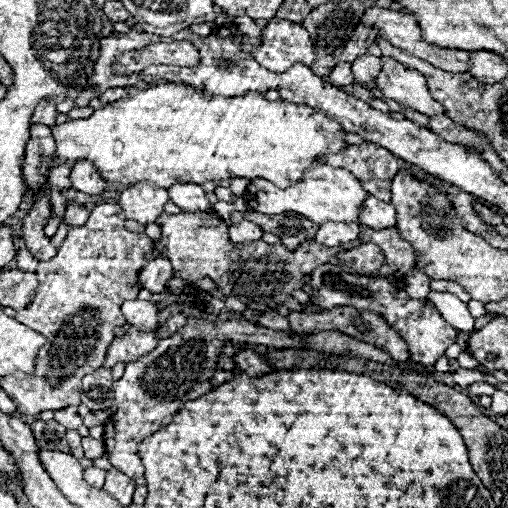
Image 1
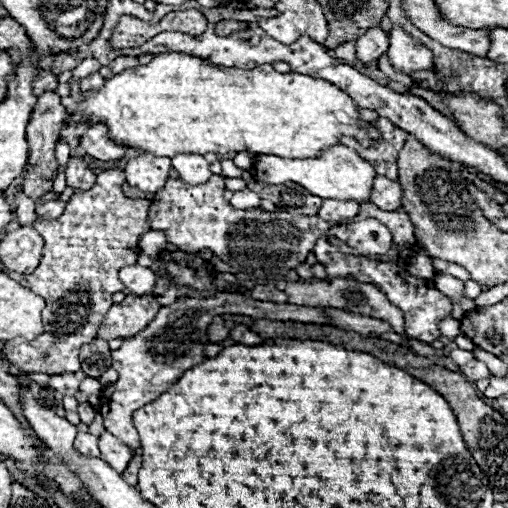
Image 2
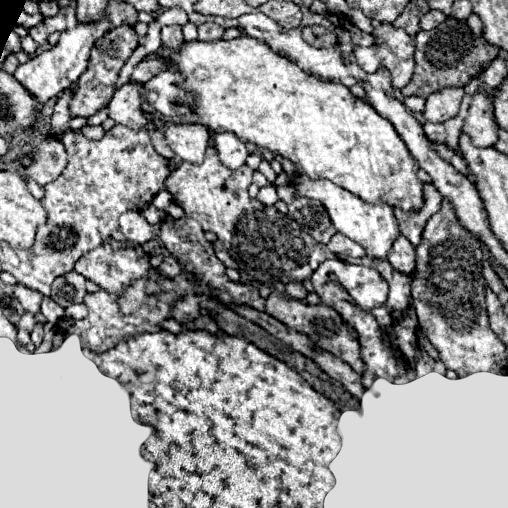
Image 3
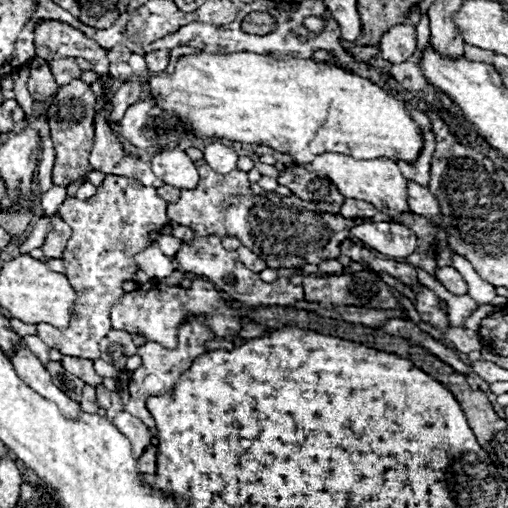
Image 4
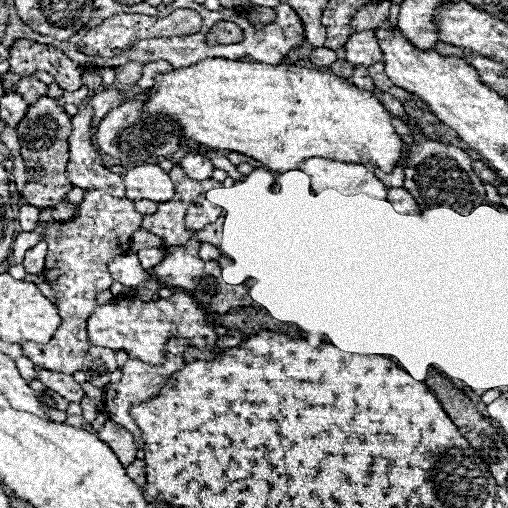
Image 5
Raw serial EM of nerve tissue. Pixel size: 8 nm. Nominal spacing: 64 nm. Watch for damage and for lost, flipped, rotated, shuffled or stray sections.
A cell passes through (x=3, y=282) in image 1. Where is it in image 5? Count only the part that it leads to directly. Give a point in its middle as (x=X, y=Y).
(x=34, y=262)

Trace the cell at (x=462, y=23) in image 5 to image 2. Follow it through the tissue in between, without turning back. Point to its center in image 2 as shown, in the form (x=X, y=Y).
(x=420, y=8)

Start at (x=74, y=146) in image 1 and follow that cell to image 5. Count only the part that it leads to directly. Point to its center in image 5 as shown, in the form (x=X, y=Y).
(x=281, y=115)

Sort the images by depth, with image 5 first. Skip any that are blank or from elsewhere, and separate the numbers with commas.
5, 4, 3, 2, 1

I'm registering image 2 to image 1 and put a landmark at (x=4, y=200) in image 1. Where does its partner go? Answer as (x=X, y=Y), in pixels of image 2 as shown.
(x=8, y=162)

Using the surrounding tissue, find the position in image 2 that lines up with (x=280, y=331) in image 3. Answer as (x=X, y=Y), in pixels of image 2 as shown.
(x=308, y=315)

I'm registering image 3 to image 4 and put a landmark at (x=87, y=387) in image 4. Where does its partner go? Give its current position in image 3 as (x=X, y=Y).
(x=28, y=318)

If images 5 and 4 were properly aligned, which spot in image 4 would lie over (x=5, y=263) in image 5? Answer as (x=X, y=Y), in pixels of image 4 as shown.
(x=28, y=245)

